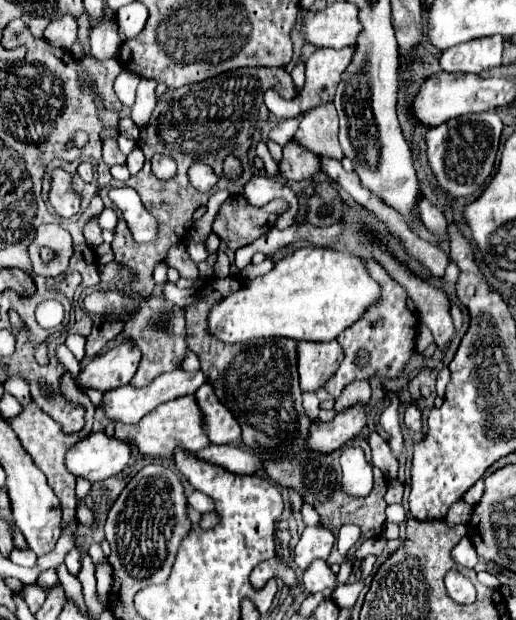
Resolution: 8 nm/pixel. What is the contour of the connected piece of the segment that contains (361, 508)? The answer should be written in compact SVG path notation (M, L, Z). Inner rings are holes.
M336 450L332 454L292 454L292 458L284 458L284 462L268 462L268 476L278 482L280 486L286 488L294 488L302 500L310 502L316 512L320 514L322 526L330 528L334 534L338 534L338 530L344 524L356 524L362 528L362 538L376 538L382 532L382 526L386 522L384 516L384 492L386 492L386 480L382 476L382 472L378 468L374 468L374 488L370 492L370 496L366 498L354 498L354 496L346 496L342 494L340 488L340 452Z

